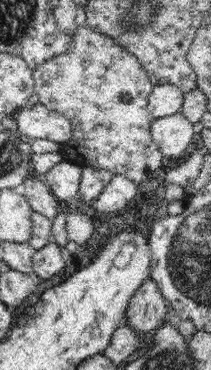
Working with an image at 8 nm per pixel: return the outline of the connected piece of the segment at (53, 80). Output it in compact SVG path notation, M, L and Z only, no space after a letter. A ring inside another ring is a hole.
M88 25L78 28L74 35L72 35L71 39L72 42L68 51L51 57L48 61L45 61L33 71L35 93L39 97L38 103L47 107L49 110L54 110L64 115L73 127L72 139L60 144L59 151L61 152L61 155L63 155L62 159L69 160L70 162L79 164L82 167L90 165L100 169L107 169L115 175L121 174L126 176L126 178L136 184L140 184L144 182L144 180L158 176L160 173L160 167L162 166L163 155L151 138L151 125L155 120L155 117L147 108L149 104L149 95L156 85L150 82L146 69L144 69L144 66L140 64L140 61L138 61L138 58L136 58L134 53L130 53L127 49L124 49L124 46L117 43L116 40L112 40L112 37L108 36L108 34L100 33L100 31L91 29Z

